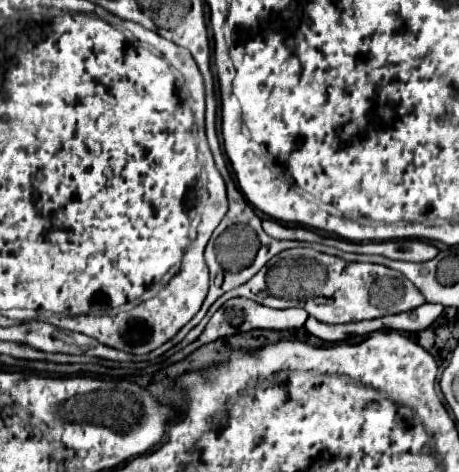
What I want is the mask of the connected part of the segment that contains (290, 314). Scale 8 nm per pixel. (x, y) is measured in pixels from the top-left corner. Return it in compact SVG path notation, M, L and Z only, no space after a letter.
M237 297L237 299L229 299L223 307L219 307L213 317L209 319L207 327L203 329L203 333L199 335L197 341L193 341L191 345L187 345L183 351L181 351L181 357L187 357L191 351L199 349L201 345L205 343L211 343L211 341L217 341L221 337L229 337L229 335L235 335L235 333L245 333L245 331L253 331L253 329L275 329L275 331L285 331L285 329L299 329L303 327L303 323L307 321L307 311L303 309L269 309L261 303L255 303L251 299L243 299L243 297Z

